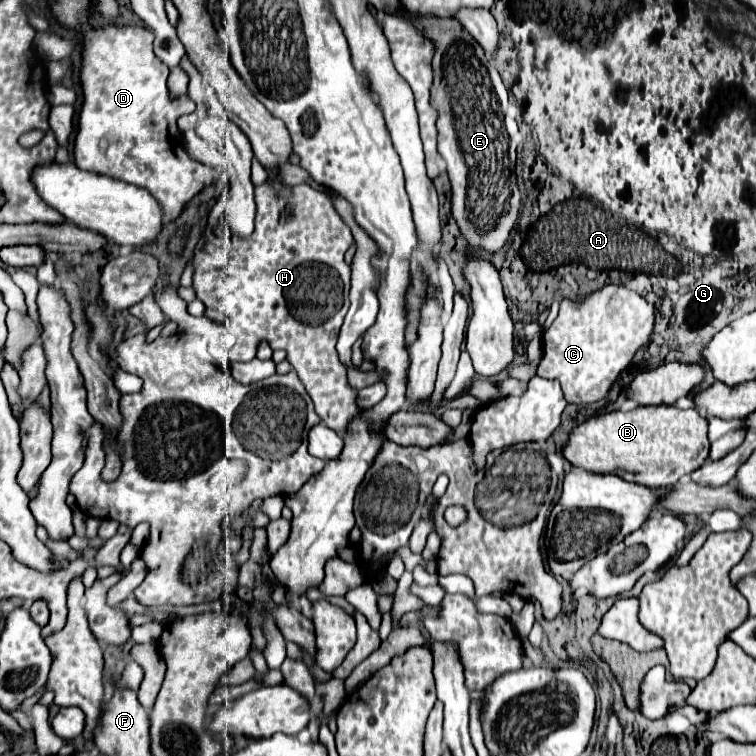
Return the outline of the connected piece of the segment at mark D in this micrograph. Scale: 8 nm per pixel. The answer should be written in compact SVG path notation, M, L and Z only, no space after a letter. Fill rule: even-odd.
M100 27L86 35L84 61L80 71L84 105L78 121L78 135L74 143L74 163L90 173L120 179L148 189L162 205L164 219L174 221L184 203L198 195L202 189L214 185L222 171L200 161L194 161L184 147L184 137L176 125L176 119L196 109L196 103L188 97L172 97L166 85L168 67L152 53L152 33L144 27Z

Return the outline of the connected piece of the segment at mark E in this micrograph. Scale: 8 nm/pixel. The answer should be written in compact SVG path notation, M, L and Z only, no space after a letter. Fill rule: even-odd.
M424 17L416 23L420 29L428 33L428 37L436 45L436 55L432 61L434 69L434 85L432 85L432 107L438 109L438 151L446 161L446 171L450 177L452 189L452 217L466 239L468 249L474 247L486 253L496 253L506 247L510 241L510 231L516 227L522 211L522 193L516 177L516 147L518 143L512 141L512 135L506 127L506 107L508 107L508 91L494 67L488 63L482 47L468 35L462 23L452 19L434 19Z

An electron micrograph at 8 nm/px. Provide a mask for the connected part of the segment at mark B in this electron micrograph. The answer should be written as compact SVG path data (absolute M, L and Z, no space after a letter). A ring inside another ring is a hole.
M642 405L632 411L612 411L590 417L582 425L574 427L568 445L564 447L564 457L576 467L594 473L614 473L626 481L642 483L652 489L672 487L682 475L696 471L708 459L708 455L708 419L702 417L696 409L678 409L674 405Z

